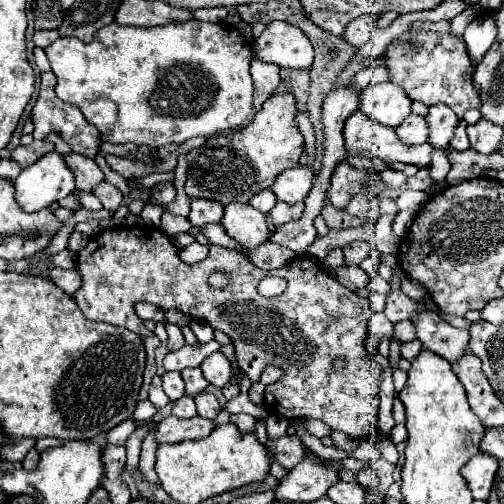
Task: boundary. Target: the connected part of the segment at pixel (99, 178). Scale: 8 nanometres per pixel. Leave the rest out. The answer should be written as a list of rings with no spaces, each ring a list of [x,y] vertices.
[[[66,153],[64,161],[68,163],[68,169],[72,169],[78,189],[90,193],[98,183],[104,181],[104,173],[94,163],[94,159],[84,157],[84,155],[76,155],[76,153]]]

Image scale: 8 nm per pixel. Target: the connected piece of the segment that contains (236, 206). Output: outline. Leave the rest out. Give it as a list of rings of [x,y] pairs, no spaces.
[[[230,203],[224,207],[224,217],[220,221],[230,237],[234,237],[244,247],[258,247],[268,239],[266,215],[256,211],[250,203]]]

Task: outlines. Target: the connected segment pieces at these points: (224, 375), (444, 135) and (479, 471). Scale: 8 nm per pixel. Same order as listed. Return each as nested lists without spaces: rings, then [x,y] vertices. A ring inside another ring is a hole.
[[[220,351],[212,353],[208,359],[204,359],[204,363],[200,365],[204,377],[216,385],[216,387],[226,387],[230,383],[232,377],[232,363],[228,361],[226,355],[222,355]]]
[[[432,105],[426,115],[428,123],[428,141],[432,147],[446,147],[454,135],[454,127],[458,125],[458,117],[446,105]]]
[[[484,453],[474,455],[474,457],[460,469],[460,475],[462,475],[464,481],[468,483],[474,499],[488,499],[490,487],[492,487],[492,483],[494,483],[496,469],[498,469],[498,459],[494,459],[492,455],[484,455]]]

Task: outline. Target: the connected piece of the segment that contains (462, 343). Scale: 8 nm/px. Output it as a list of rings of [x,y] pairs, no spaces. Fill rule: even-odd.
[[[424,311],[410,317],[416,337],[422,341],[424,349],[434,351],[436,355],[448,359],[454,363],[464,355],[464,349],[468,345],[468,329],[456,329],[450,323],[446,323],[438,313]]]

